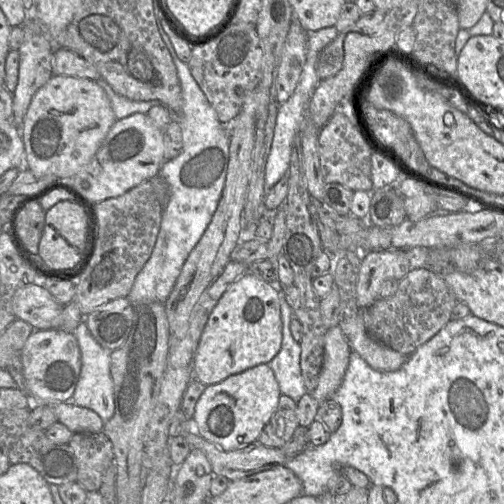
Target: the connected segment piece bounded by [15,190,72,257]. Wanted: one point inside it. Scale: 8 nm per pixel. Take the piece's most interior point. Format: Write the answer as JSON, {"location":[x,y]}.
{"location":[29,223]}

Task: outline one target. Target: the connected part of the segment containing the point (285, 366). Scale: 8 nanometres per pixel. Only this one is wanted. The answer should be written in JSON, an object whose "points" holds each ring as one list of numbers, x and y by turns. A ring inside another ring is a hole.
{"points":[[284,286,279,291,280,313,282,321,282,345,278,354,268,364,279,384,281,394,291,397,295,402,307,392,301,373,300,358,301,346,295,341,290,323,293,318,293,309,284,296]]}

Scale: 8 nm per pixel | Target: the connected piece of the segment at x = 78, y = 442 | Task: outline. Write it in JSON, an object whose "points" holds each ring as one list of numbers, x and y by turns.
{"points":[[103,430,97,433,78,432,73,433,68,445,77,462,76,482,86,491,98,491,106,469,114,463,110,439]]}

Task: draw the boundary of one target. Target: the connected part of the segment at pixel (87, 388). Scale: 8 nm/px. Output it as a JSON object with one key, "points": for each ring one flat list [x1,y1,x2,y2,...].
{"points":[[79,322,73,331,81,354,81,371,71,398,73,404,96,412,106,423,111,419,115,410,114,388,110,374,110,356,112,351,102,347,91,335,86,323]]}

